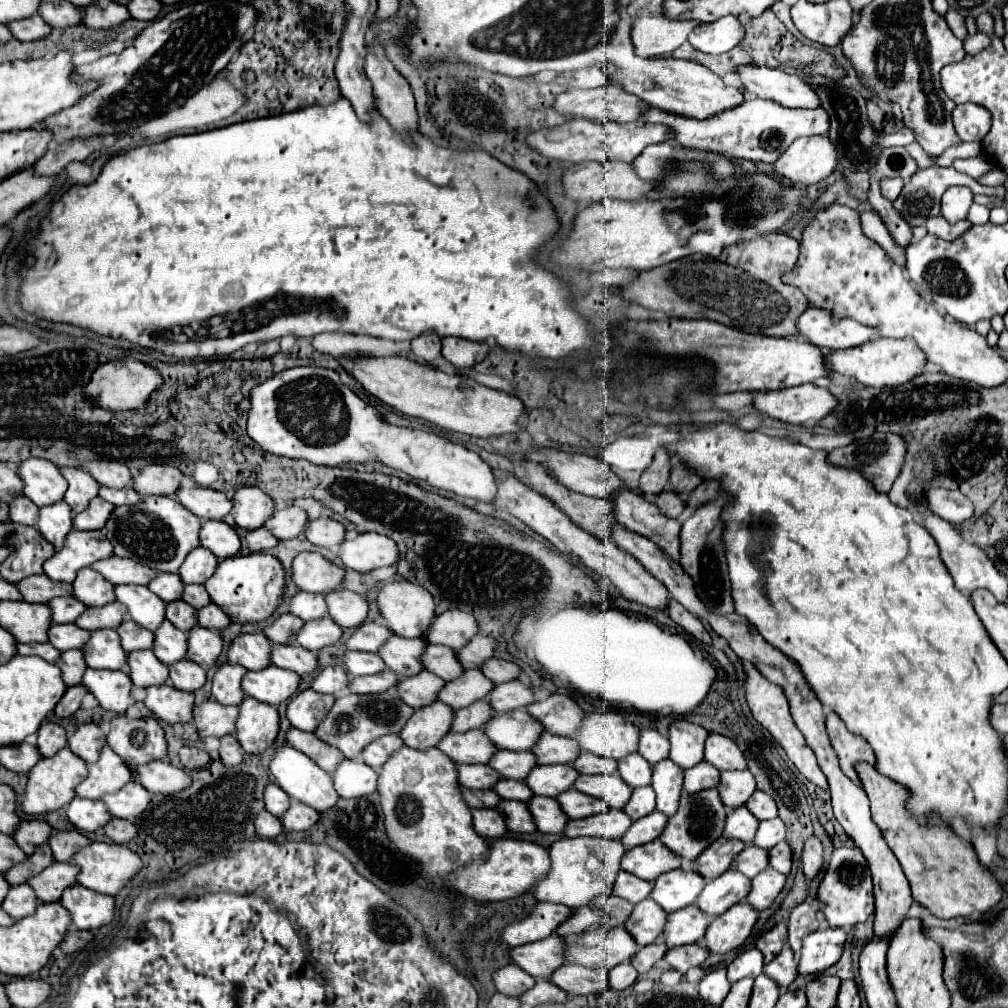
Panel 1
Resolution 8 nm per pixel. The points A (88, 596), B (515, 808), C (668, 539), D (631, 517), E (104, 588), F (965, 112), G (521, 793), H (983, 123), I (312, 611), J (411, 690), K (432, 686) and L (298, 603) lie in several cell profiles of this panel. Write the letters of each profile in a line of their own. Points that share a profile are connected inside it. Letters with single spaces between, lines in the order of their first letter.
A E
B
C D
F H
G
I L
J K

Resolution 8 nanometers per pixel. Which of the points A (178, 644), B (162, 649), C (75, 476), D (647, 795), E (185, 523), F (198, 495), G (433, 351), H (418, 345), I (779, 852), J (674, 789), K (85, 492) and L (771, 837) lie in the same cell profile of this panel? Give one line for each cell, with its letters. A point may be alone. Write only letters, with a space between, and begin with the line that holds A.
A B
C K
D
E
F
G H
I
J
L

